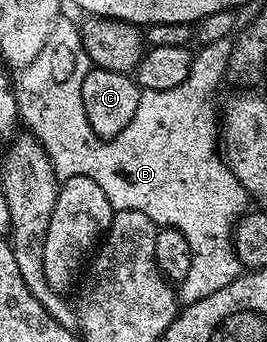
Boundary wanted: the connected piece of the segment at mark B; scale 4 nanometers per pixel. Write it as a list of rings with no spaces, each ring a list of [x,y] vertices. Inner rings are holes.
[[[67,18],[57,20],[54,30],[50,30],[50,38],[46,38],[46,44],[42,46],[42,50],[38,50],[38,58],[34,58],[34,62],[30,62],[19,73],[20,86],[18,84],[16,92],[19,119],[23,127],[25,124],[28,127],[25,129],[44,147],[52,169],[61,181],[79,176],[90,178],[106,194],[116,212],[138,210],[156,225],[177,228],[185,235],[192,257],[189,274],[178,284],[178,300],[184,306],[202,298],[210,298],[214,290],[230,286],[230,282],[242,275],[242,265],[233,248],[233,232],[237,221],[245,215],[250,197],[242,182],[238,182],[238,178],[228,167],[225,157],[216,153],[218,118],[212,114],[212,95],[228,76],[232,41],[233,37],[227,36],[218,38],[218,42],[203,45],[199,49],[201,52],[197,51],[192,57],[186,82],[174,86],[174,90],[158,90],[154,93],[156,108],[148,112],[148,140],[102,140],[98,134],[94,134],[82,106],[82,82],[90,67],[88,55],[82,46],[79,27],[75,23],[72,25]]]

